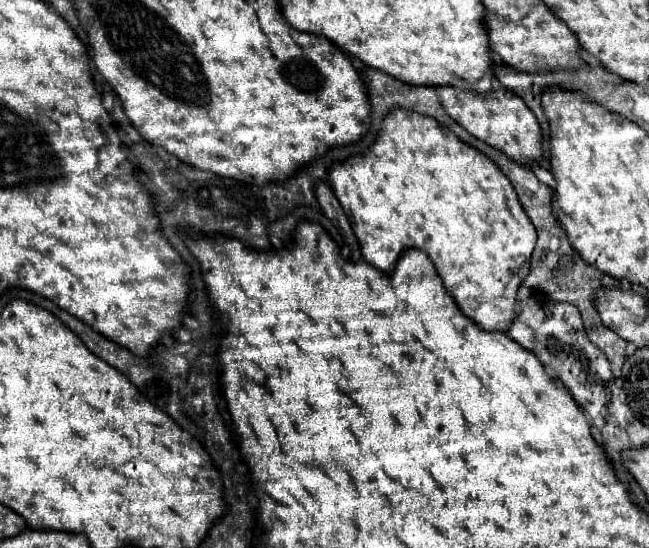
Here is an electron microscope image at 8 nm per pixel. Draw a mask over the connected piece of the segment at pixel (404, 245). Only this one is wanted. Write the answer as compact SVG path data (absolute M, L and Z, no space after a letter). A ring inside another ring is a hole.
M395 110L395 114L383 122L375 146L363 156L335 164L329 172L329 180L361 244L363 258L371 266L391 274L405 250L419 248L433 260L443 284L447 284L467 318L487 332L509 330L517 318L517 288L529 274L537 234L511 182L489 158L471 150L471 146L455 138L455 134L439 126L433 118L411 110Z

